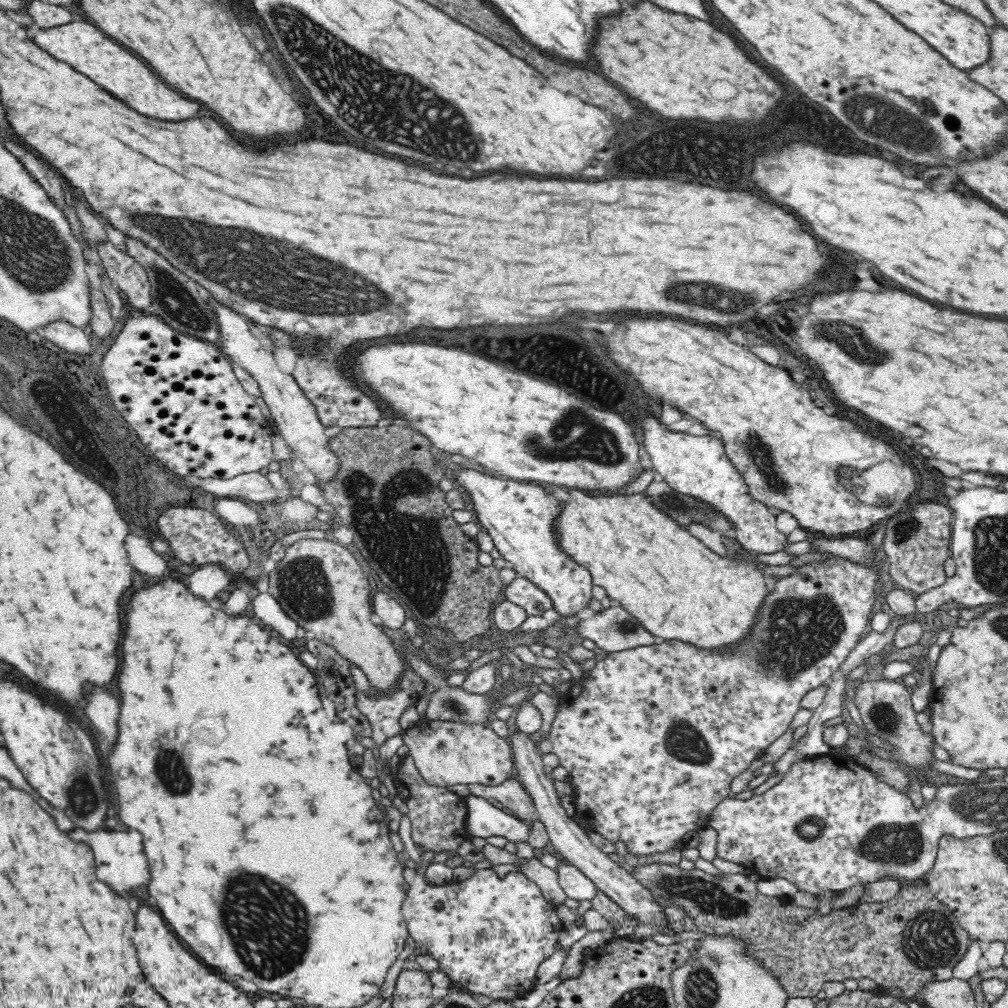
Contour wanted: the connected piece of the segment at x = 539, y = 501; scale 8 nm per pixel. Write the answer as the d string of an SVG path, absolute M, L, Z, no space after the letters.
M456 465L456 468L450 467L449 474L454 475L454 480L468 492L480 528L490 535L494 548L509 567L546 593L560 614L585 613L590 598L593 598L593 582L590 571L565 554L556 539L552 524L560 514L558 497L539 483L500 477L483 468Z

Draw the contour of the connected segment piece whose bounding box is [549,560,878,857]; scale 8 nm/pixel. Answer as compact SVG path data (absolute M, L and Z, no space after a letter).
M848 560L838 562L820 562L820 564L805 564L800 572L782 578L776 588L770 592L770 596L763 602L759 617L751 635L736 645L729 653L716 653L696 647L692 643L681 640L661 640L650 646L639 646L620 652L608 653L594 668L586 672L559 699L559 709L552 723L549 740L552 742L553 753L558 755L560 765L569 772L568 781L574 795L574 803L577 812L583 817L588 826L604 839L612 844L620 840L627 848L627 854L639 857L647 857L657 853L666 853L678 846L684 837L690 832L696 832L709 824L711 812L722 800L732 796L730 782L736 776L740 776L744 770L750 768L752 761L762 754L776 738L780 738L788 724L792 722L794 714L800 708L800 700L806 692L810 692L816 686L822 686L846 660L846 656L854 650L854 646L860 642L862 632L868 626L874 596L876 596L876 580L878 570L872 572L863 564L852 563Z

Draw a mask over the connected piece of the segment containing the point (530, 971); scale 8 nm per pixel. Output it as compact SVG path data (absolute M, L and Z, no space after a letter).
M405 868L403 875L410 884L401 912L415 947L438 961L439 970L450 978L451 986L471 994L484 994L492 1000L513 1001L536 985L538 967L556 952L560 932L566 928L552 903L520 871L500 878L494 870L484 868L463 881L442 885L426 883L416 870Z

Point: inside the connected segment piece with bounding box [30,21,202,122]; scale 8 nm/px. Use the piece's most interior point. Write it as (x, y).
(82, 45)

